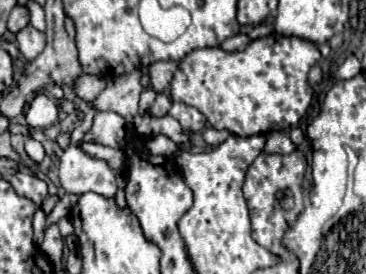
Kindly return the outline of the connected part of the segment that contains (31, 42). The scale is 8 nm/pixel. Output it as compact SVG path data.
M32 25L24 27L24 31L20 31L20 33L16 35L16 41L18 41L20 53L22 53L26 59L30 59L30 61L36 59L36 57L42 53L44 45L46 45L44 33L38 31L38 29L34 29Z

